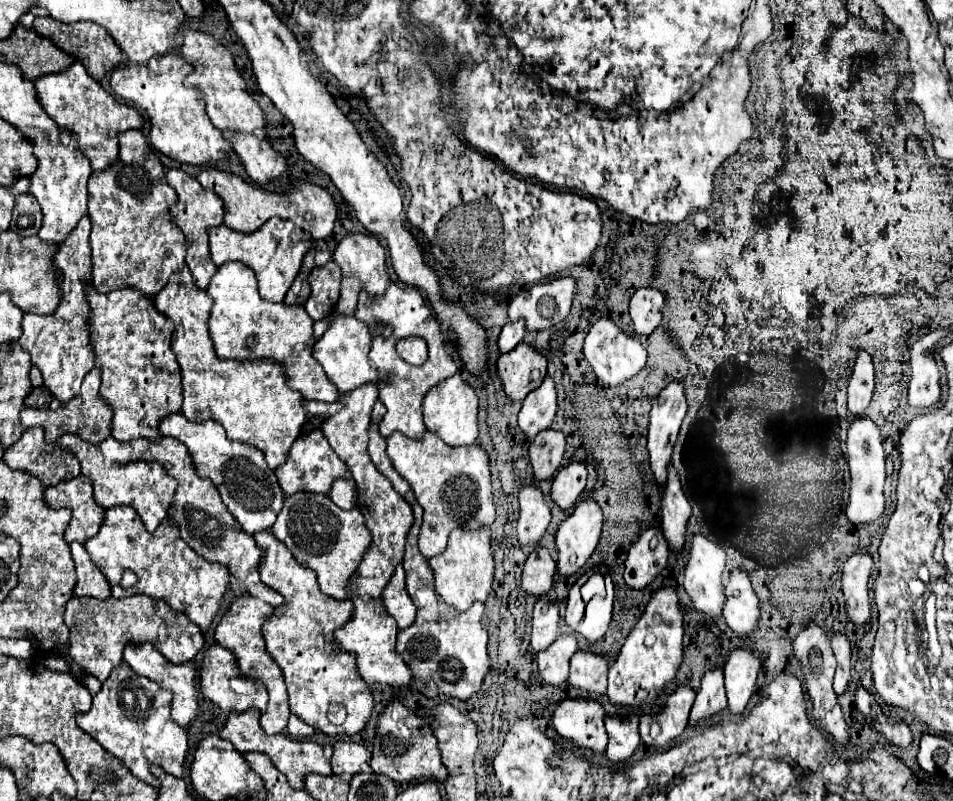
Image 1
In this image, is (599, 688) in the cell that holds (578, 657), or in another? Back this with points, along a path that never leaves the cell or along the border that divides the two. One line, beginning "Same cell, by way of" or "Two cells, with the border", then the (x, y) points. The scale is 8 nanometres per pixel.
Same cell, by way of (597, 688)

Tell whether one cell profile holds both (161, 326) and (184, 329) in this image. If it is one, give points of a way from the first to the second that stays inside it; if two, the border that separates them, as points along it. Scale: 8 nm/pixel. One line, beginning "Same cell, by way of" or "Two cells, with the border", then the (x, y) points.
Two cells, with the border (153, 299), (155, 310), (170, 318), (174, 324), (171, 350), (173, 350), (177, 359), (182, 376), (184, 400), (181, 409)

